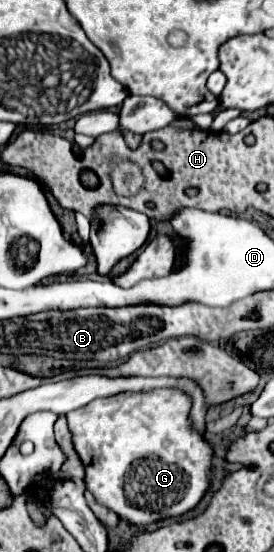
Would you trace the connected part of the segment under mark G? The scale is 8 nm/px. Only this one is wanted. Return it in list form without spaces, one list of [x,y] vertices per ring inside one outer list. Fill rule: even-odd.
[[[151,389],[125,391],[119,395],[95,399],[85,407],[69,411],[67,423],[73,447],[85,467],[85,487],[93,493],[97,503],[115,511],[119,519],[145,527],[159,519],[181,517],[195,509],[211,483],[213,447],[199,433],[191,419],[191,397],[179,389]]]

